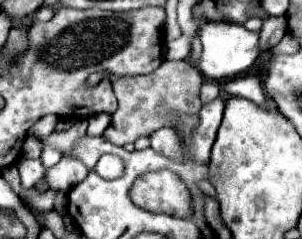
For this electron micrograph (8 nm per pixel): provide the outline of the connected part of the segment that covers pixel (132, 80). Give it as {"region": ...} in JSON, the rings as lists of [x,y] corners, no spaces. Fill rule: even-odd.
{"region":[[[163,61],[153,73],[139,75],[139,77],[111,77],[111,83],[115,85],[115,95],[119,99],[119,109],[113,113],[111,125],[105,131],[105,137],[115,145],[135,143],[139,137],[149,137],[153,131],[161,127],[173,127],[171,113],[185,113],[185,115],[197,115],[203,103],[213,101],[219,95],[219,85],[215,81],[205,81],[203,87],[199,85],[199,73],[197,67],[183,61]],[[201,89],[201,99],[199,99]],[[137,103],[137,113],[135,113]]]}

